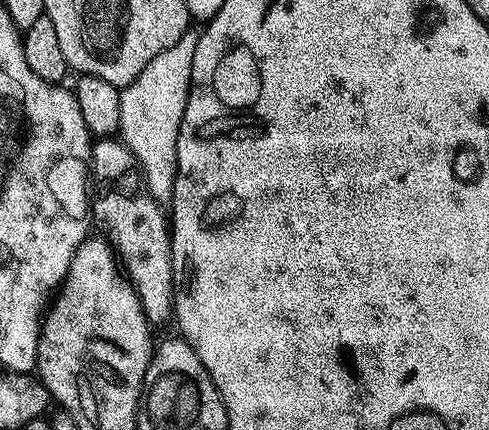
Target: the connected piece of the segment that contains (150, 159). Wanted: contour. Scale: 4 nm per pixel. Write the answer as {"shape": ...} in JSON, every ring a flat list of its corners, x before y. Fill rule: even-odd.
{"shape":[[189,28,165,52,153,56,145,68,121,90,121,124,118,137,135,158,136,167,143,169,146,193,160,204,170,203,177,172,177,136,185,116,187,93,191,87,193,52,197,52,200,31]]}

